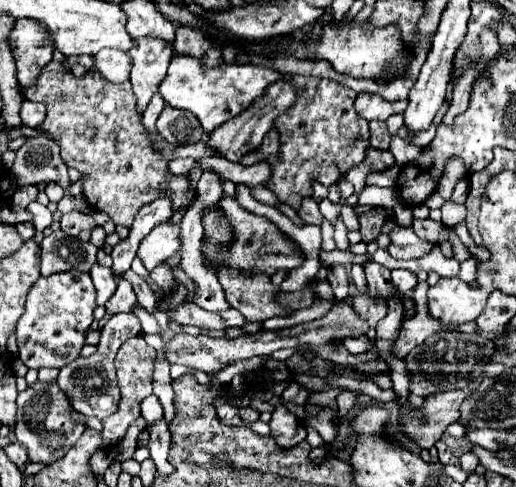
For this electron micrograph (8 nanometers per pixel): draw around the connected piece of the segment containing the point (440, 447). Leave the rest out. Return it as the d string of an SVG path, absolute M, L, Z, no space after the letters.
M439 441L439 443L435 443L435 447L437 447L437 451L439 451L439 461L443 463L443 465L455 465L455 467L461 467L461 463L459 463L459 459L451 453L451 449L443 443L443 441Z

